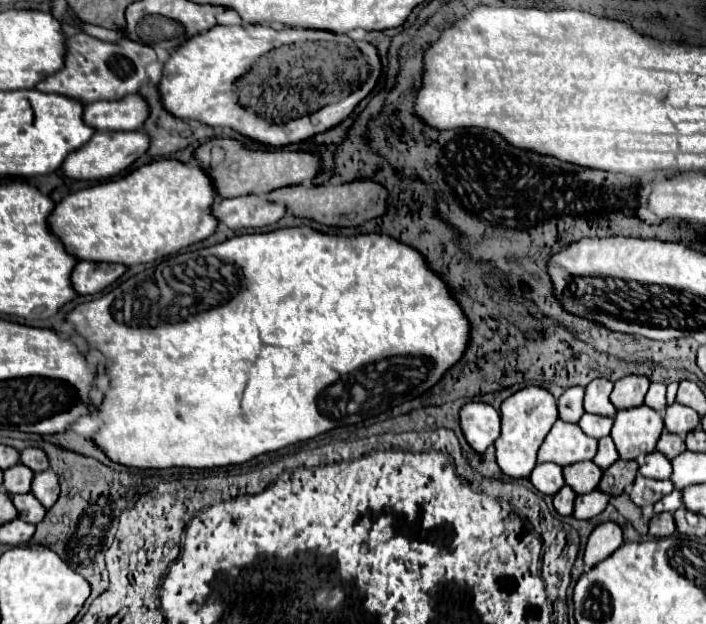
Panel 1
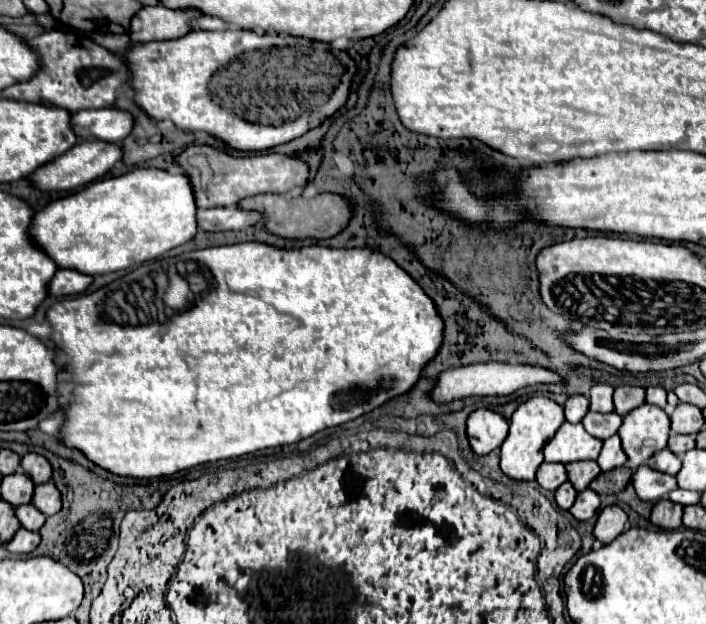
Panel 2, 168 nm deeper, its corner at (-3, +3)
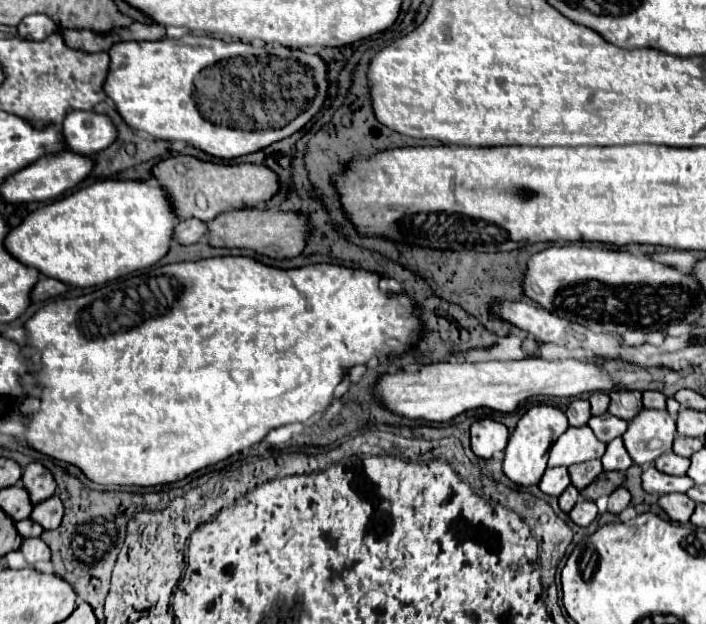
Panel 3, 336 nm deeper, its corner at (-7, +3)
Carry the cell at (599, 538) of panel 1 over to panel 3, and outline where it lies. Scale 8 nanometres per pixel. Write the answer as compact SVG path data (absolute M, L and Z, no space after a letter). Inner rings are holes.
M619 486L619 488L609 496L609 506L607 506L607 510L613 512L613 514L619 514L619 512L623 512L623 510L629 506L629 502L631 502L629 490L627 490L625 486Z

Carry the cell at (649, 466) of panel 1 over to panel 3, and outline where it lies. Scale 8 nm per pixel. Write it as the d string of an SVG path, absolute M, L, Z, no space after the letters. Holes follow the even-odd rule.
M667 452L667 454L663 454L661 458L655 460L655 466L663 474L685 476L687 474L687 468L689 468L689 458L683 458L683 456L677 456L673 452Z

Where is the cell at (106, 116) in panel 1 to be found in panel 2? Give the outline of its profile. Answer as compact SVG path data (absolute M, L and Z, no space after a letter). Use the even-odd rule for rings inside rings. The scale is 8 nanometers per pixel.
M119 108L81 110L71 116L71 126L81 140L99 138L105 142L121 142L133 128L133 116Z

